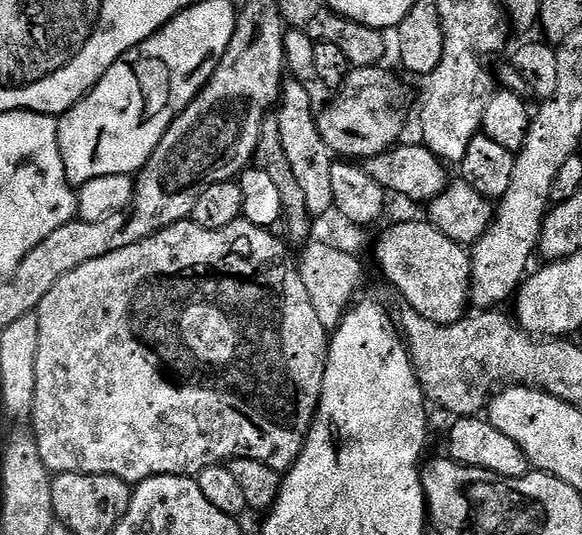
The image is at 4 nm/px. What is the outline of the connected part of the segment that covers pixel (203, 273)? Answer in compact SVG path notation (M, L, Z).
M243 217L226 225L226 229L213 231L191 221L175 223L146 237L146 241L138 241L138 245L126 245L118 253L106 253L106 257L78 265L42 297L34 312L38 317L38 357L34 361L36 388L30 431L49 472L113 475L135 485L155 475L195 477L202 469L219 467L229 459L262 461L262 465L270 465L270 469L281 473L287 473L296 464L320 404L330 331L314 313L297 266L288 260L285 240L275 239L272 234L269 228L247 223Z

